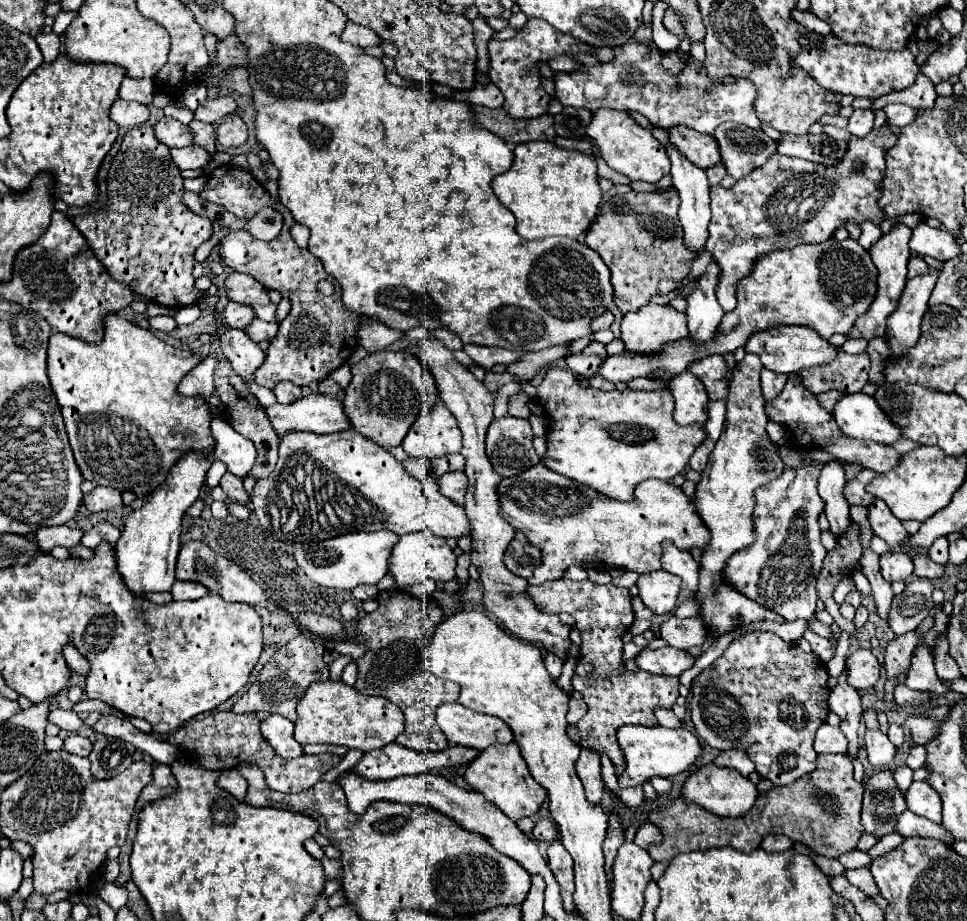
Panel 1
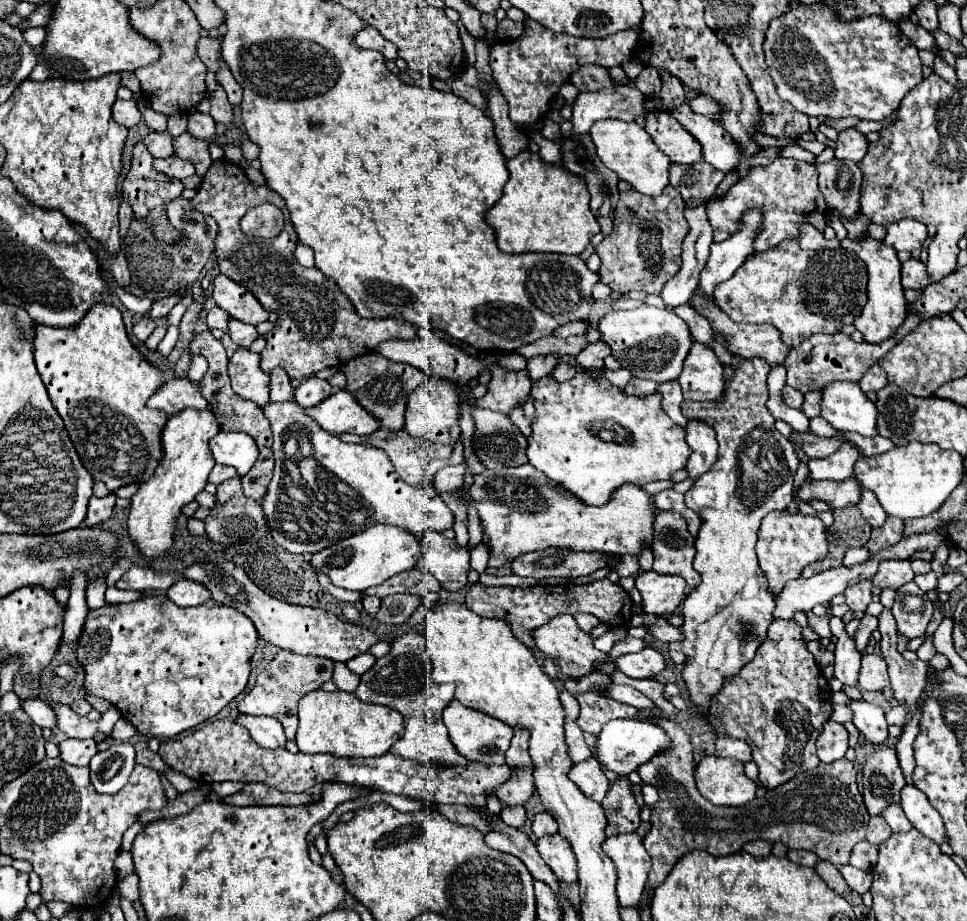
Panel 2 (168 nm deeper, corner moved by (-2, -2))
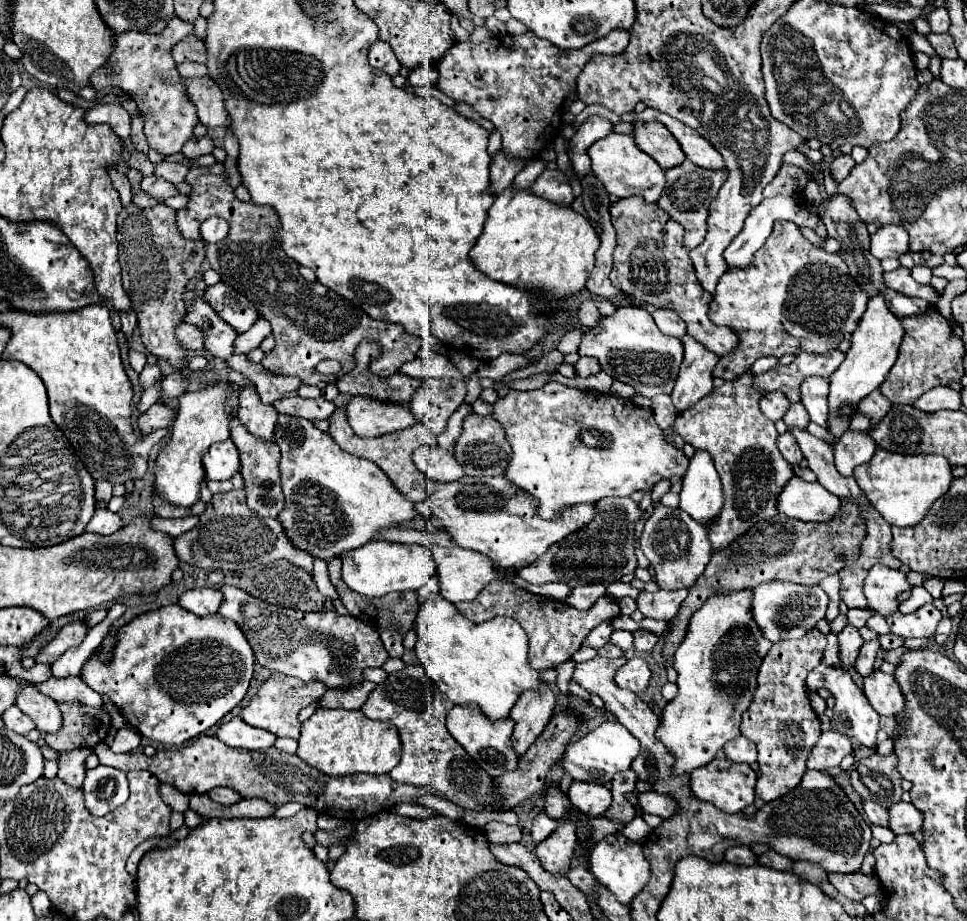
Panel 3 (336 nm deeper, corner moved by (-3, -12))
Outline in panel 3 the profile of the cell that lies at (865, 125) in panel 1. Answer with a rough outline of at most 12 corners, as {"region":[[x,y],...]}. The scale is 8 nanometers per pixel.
{"region":[[841,154],[831,162],[831,176],[841,182],[853,170],[855,160]]}

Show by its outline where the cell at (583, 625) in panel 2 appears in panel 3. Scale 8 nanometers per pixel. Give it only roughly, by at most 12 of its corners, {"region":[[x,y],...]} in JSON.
{"region":[[603,622],[583,640],[585,646],[601,648],[613,632],[611,622]]}

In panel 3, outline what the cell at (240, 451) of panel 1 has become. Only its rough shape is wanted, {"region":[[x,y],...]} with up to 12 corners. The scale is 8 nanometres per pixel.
{"region":[[233,442],[213,444],[203,456],[209,480],[239,472]]}

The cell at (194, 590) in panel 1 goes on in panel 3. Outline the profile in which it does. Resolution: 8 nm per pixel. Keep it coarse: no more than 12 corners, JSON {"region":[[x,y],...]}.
{"region":[[217,588],[183,592],[177,604],[197,616],[219,610]]}

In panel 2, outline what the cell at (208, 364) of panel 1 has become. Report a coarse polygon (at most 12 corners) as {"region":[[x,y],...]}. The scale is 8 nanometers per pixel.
{"region":[[172,378],[146,402],[148,408],[178,414],[208,410],[198,384]]}

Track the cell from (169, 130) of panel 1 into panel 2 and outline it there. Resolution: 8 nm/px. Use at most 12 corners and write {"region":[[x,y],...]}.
{"region":[[150,132],[142,142],[154,158],[172,156],[172,136]]}

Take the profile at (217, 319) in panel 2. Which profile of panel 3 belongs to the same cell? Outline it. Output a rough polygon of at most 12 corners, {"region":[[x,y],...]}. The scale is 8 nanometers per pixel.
{"region":[[179,324],[177,340],[207,356],[205,334],[199,326]]}

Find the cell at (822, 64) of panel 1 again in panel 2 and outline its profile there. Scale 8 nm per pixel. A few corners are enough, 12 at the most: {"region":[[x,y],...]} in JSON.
{"region":[[794,6],[766,30],[778,96],[886,120],[924,80],[884,16]]}

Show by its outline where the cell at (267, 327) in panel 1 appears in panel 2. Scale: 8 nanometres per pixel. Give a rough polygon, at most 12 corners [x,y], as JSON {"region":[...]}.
{"region":[[228,320],[232,342],[248,348],[258,338],[252,324]]}

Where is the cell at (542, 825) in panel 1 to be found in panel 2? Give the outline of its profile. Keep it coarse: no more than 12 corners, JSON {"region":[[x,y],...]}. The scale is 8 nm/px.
{"region":[[548,812],[534,816],[532,832],[536,838],[558,832],[556,820]]}

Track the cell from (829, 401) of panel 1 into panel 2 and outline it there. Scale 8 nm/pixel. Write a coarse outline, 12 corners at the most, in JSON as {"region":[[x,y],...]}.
{"region":[[806,392],[802,412],[808,418],[820,414],[820,394]]}

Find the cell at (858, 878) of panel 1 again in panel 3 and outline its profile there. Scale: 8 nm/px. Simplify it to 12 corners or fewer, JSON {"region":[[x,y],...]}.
{"region":[[829,874],[847,898],[861,902],[879,892],[875,874]]}

